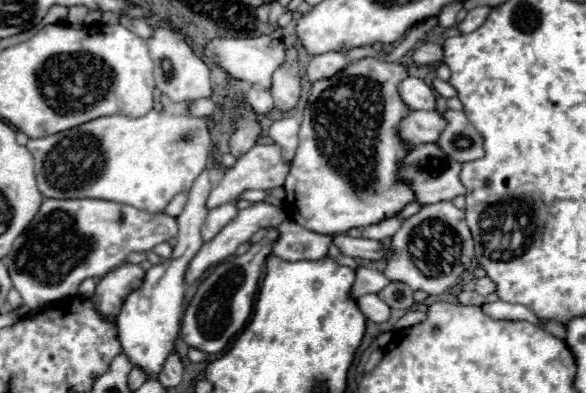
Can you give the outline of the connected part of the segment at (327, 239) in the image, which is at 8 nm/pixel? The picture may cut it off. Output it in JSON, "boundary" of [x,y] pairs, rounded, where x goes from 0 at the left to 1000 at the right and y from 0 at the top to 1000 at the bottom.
{"boundary":[[[485,560],[474,580],[478,606],[464,631],[468,651],[481,662],[546,662],[560,646],[567,601],[529,590],[502,560]]]}

